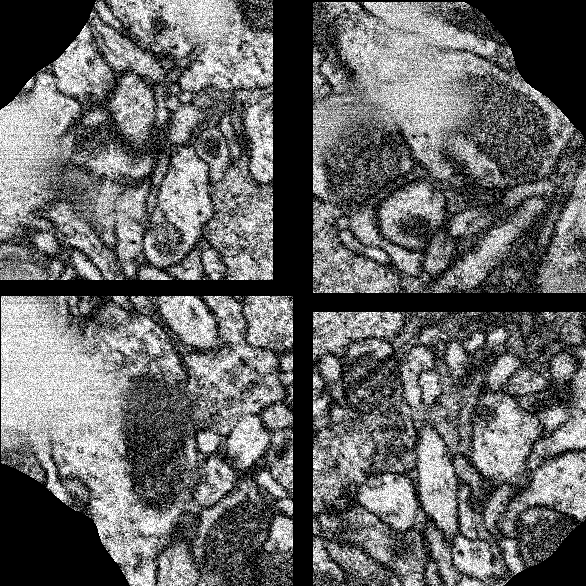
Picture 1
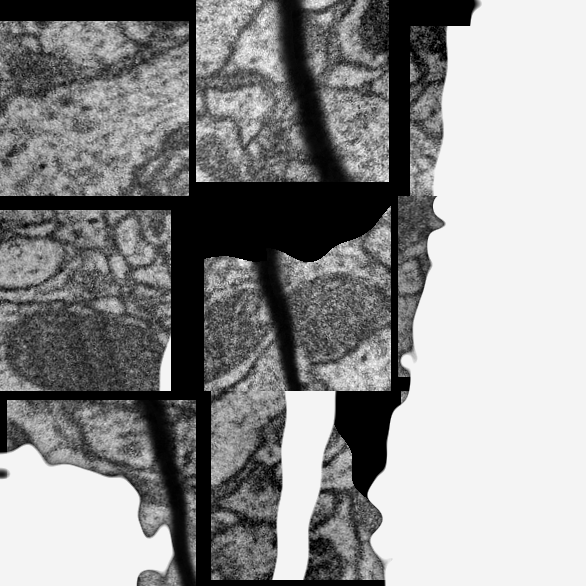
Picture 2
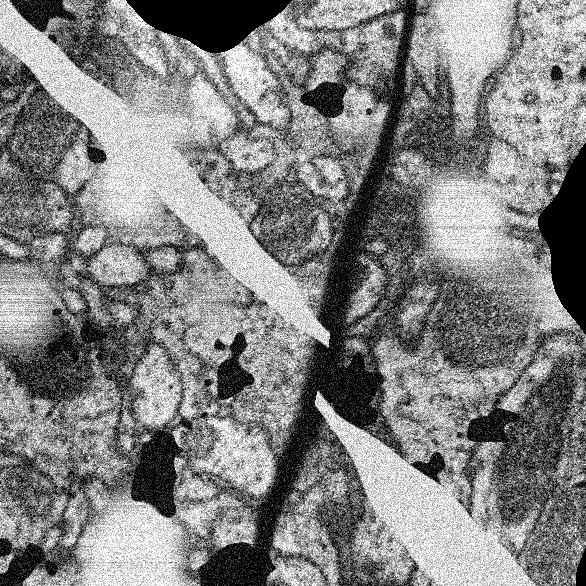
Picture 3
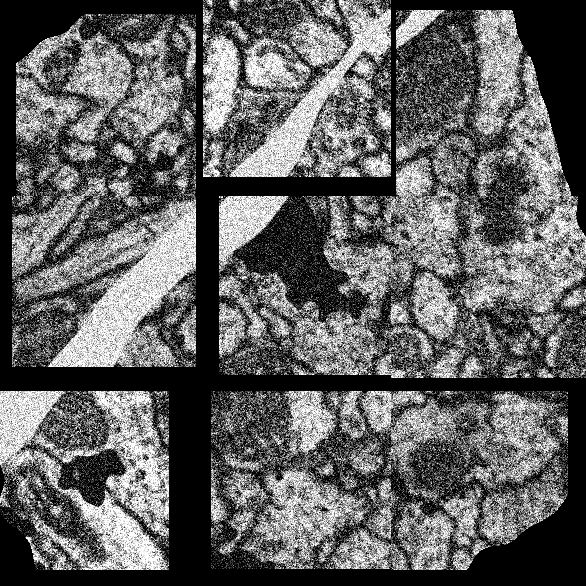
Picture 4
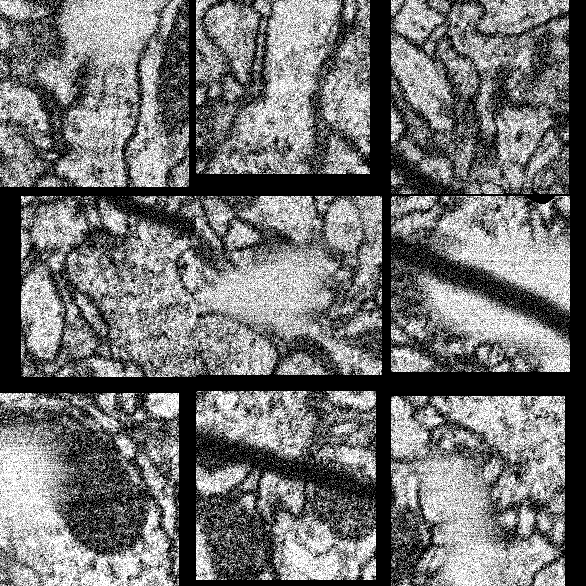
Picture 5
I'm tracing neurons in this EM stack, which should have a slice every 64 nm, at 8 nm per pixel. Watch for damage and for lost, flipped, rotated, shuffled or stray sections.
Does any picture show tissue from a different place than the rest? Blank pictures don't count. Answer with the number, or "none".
none

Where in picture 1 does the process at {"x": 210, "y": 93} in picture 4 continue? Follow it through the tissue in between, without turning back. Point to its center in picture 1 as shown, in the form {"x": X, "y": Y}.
{"x": 436, "y": 492}

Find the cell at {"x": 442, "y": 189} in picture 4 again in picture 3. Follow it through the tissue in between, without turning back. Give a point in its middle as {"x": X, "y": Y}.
{"x": 74, "y": 303}

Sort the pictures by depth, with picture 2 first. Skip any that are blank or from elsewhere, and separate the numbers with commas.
2, 5, 3, 1, 4

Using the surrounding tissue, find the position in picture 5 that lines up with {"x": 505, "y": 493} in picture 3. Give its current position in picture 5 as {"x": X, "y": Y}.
{"x": 174, "y": 81}

